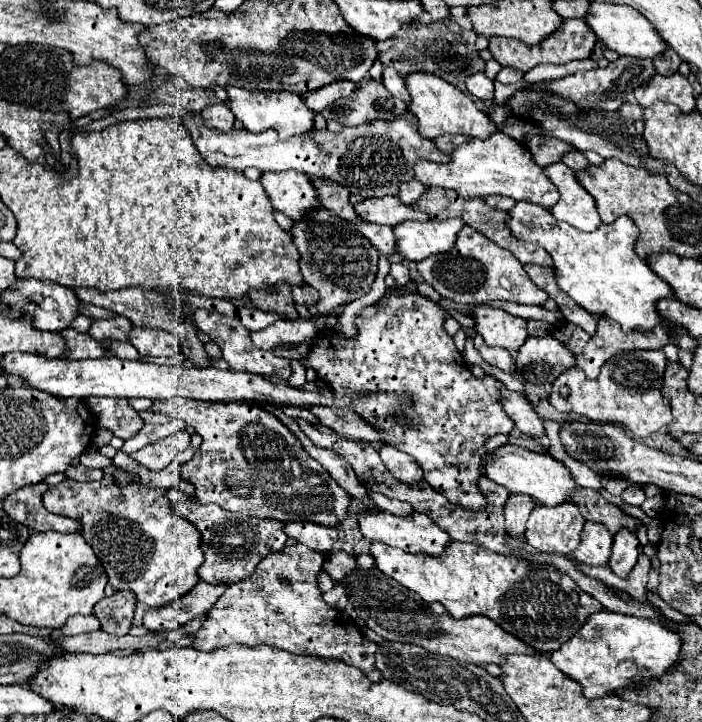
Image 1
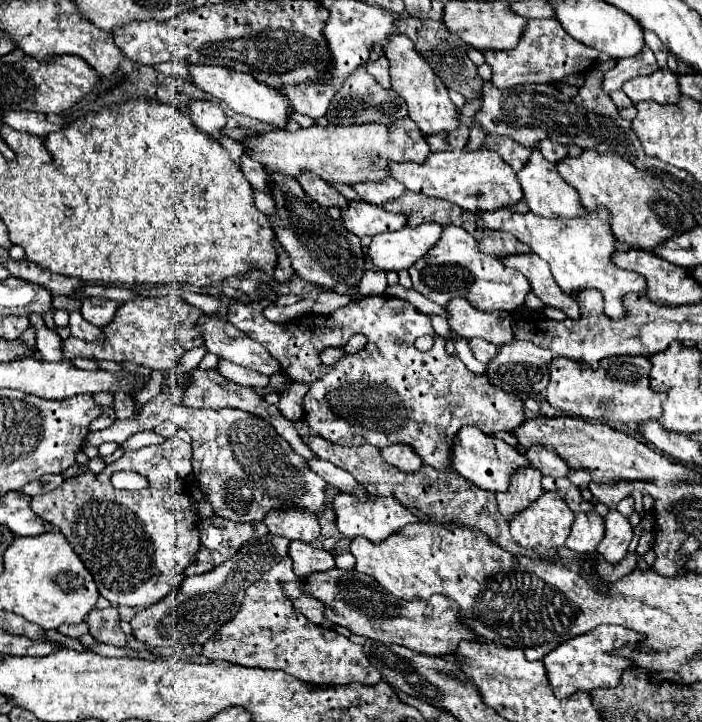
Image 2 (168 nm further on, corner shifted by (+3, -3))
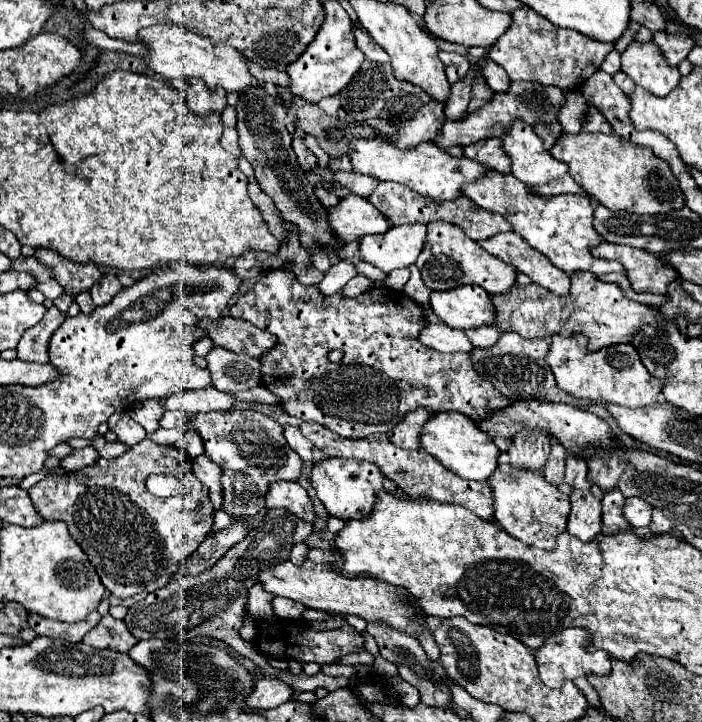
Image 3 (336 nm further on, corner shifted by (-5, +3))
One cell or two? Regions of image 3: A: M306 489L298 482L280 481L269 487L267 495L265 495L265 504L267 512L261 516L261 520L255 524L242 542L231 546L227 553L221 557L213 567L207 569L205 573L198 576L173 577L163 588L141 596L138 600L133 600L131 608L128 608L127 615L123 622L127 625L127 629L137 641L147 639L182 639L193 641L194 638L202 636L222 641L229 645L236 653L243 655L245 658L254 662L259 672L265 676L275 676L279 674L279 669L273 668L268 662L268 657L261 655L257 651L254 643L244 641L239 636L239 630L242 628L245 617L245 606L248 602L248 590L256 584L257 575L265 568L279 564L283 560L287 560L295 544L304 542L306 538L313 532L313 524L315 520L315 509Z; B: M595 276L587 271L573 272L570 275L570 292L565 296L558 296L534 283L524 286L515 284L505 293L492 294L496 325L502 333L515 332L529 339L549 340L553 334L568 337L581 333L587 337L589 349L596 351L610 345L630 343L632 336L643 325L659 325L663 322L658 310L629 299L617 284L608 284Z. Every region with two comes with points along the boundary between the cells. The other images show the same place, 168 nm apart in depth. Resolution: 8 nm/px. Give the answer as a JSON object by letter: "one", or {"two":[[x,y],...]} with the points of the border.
{"A":{"two":[[267,509],[270,507],[284,507],[299,518],[308,520],[311,523]]},"B":"one"}

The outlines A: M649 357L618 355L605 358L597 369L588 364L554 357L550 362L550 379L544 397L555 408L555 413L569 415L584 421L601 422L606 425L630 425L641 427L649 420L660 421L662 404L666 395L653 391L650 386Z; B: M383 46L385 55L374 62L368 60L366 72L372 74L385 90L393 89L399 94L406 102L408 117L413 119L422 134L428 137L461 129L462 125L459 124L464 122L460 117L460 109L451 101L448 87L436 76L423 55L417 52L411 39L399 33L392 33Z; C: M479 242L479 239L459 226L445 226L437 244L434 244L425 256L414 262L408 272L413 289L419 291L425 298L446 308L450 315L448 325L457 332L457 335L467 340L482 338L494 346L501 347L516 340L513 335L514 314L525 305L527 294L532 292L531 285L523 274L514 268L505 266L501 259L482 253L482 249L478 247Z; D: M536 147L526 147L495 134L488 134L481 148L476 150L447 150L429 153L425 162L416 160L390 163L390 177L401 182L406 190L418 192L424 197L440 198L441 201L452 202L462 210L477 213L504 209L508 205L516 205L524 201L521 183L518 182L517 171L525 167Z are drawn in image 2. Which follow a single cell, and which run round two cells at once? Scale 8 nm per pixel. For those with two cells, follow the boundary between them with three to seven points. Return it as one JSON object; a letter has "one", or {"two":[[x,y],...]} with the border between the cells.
{"A":"one","B":{"two":[[384,56],[388,61],[392,88]]},"C":{"two":[[446,307],[455,297],[464,297],[474,307],[482,311],[497,310],[513,314]]},"D":{"two":[[482,147],[489,147],[496,151],[516,171]]}}

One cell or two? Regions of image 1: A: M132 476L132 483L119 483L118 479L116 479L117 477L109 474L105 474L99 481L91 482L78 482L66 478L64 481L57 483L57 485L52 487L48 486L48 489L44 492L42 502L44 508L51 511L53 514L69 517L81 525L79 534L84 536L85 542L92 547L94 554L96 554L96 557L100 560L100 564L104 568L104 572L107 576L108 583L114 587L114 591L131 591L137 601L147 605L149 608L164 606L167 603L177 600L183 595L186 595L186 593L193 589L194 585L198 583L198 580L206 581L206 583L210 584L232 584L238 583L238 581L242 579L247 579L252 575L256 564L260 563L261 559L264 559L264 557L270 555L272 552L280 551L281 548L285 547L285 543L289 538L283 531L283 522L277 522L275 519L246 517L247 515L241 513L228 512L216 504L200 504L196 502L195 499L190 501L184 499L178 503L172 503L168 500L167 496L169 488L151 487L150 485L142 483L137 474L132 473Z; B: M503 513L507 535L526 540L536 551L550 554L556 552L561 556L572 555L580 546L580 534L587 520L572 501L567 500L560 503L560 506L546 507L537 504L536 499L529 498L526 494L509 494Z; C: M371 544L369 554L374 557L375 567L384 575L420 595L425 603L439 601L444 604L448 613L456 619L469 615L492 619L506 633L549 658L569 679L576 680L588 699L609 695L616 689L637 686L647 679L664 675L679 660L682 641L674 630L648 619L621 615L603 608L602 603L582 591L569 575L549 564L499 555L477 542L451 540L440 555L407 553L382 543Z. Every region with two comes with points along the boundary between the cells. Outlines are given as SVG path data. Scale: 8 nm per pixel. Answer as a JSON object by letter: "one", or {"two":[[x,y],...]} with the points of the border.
{"A":{"two":[[173,503],[173,507],[200,533],[200,547],[204,560],[196,570],[199,579]]},"B":{"two":[[536,503],[524,524],[523,536],[525,539]]},"C":{"two":[[602,608],[593,613],[549,657]]}}

